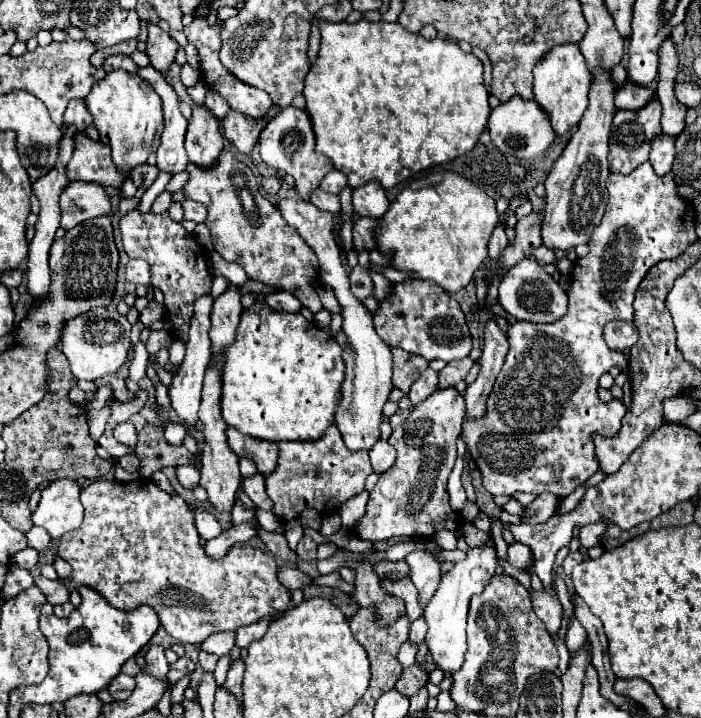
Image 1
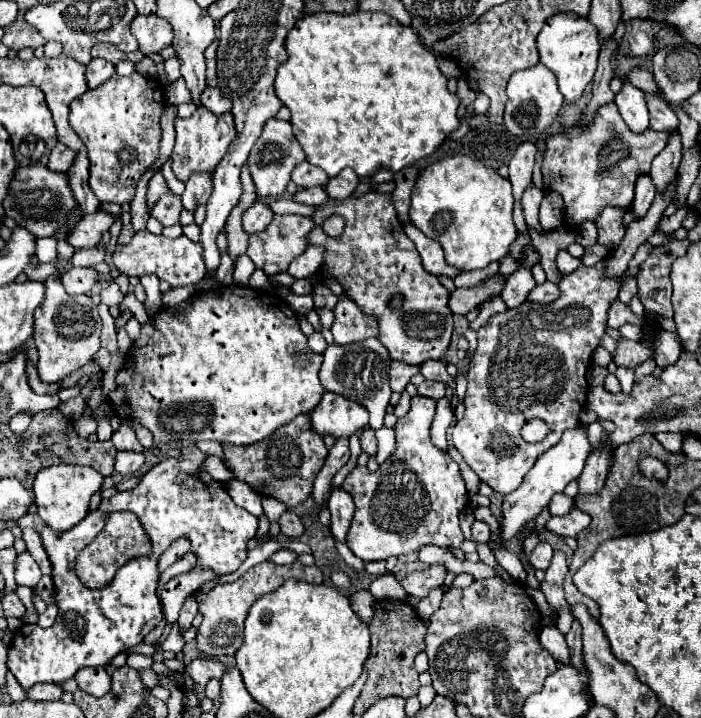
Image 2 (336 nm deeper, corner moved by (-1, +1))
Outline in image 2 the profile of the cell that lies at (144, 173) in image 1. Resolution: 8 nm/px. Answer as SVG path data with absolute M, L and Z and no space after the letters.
M166 192L166 196L162 196L154 210L152 210L152 216L162 224L162 226L174 226L178 224L180 220L180 212L182 212L182 202L180 202L180 196L172 194L172 192Z

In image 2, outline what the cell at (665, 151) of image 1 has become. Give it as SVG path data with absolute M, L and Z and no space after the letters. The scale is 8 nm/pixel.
M640 176L640 180L636 182L636 194L634 194L634 202L632 202L632 214L634 214L634 220L640 220L646 216L648 208L652 206L652 200L654 200L656 192L654 192L654 186L652 186L652 180L650 176Z

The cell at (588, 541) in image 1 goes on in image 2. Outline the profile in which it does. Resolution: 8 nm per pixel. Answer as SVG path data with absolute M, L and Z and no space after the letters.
M572 508L566 516L552 516L546 522L546 530L556 536L576 536L590 524L590 516L580 512L578 508Z

